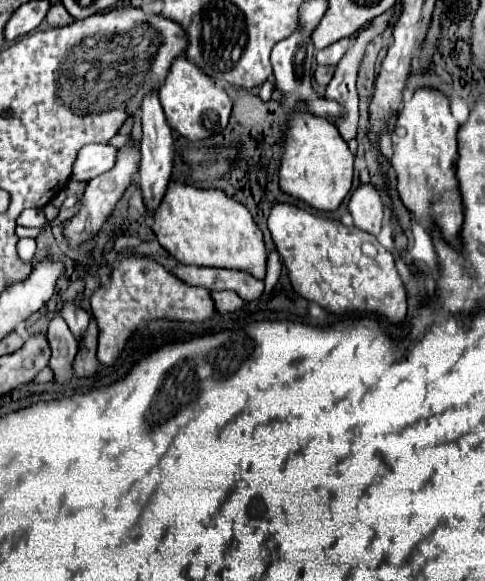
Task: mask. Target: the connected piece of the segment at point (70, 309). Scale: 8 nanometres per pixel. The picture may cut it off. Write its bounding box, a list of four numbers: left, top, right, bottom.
[61,302,89,340]

